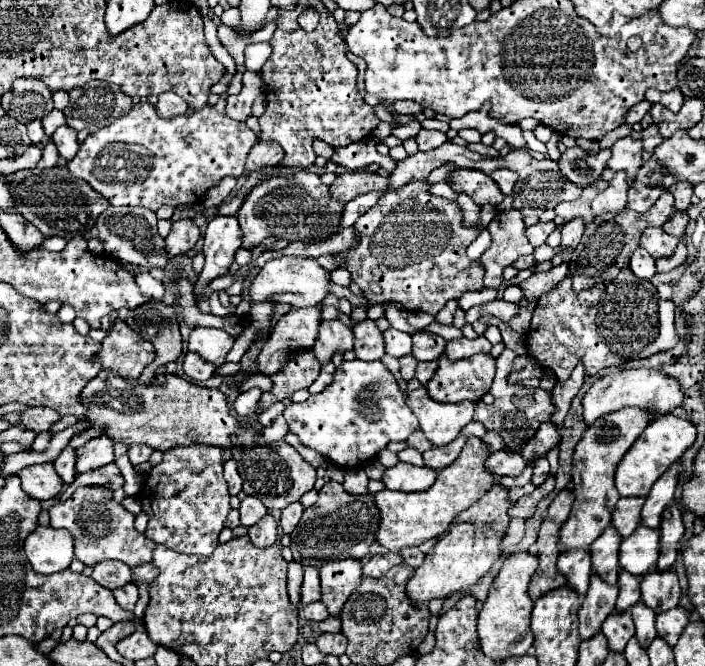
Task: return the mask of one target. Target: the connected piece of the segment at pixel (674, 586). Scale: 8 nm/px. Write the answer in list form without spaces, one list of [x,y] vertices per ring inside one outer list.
[[[651,569],[641,581],[641,599],[655,613],[663,613],[677,607],[681,599],[681,587],[675,569]]]

